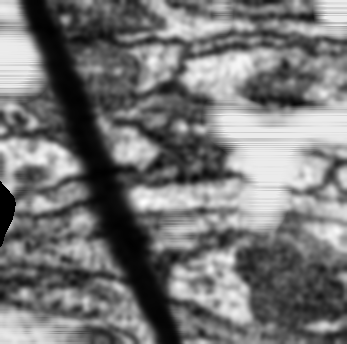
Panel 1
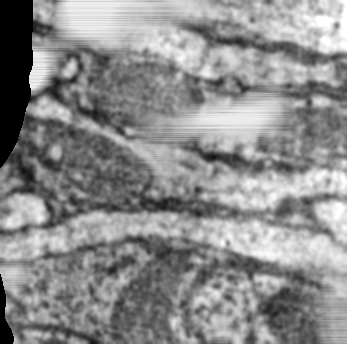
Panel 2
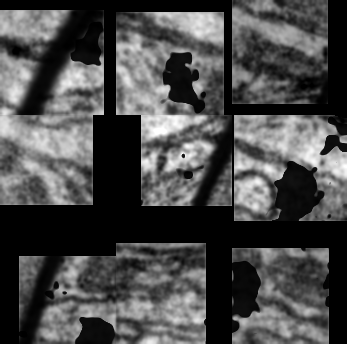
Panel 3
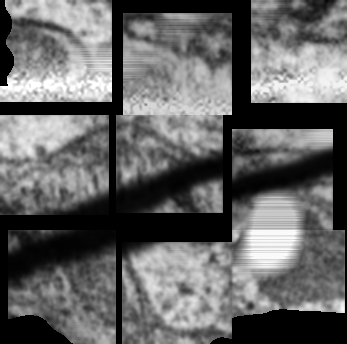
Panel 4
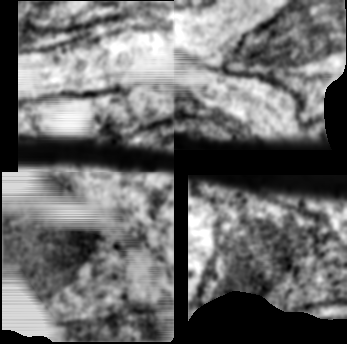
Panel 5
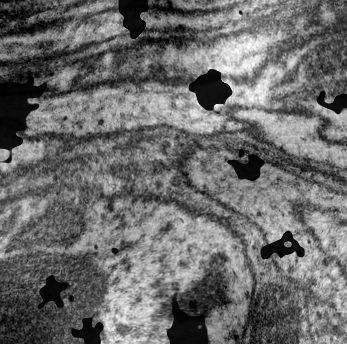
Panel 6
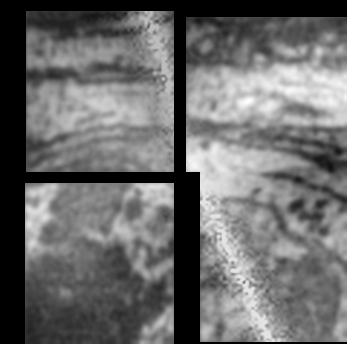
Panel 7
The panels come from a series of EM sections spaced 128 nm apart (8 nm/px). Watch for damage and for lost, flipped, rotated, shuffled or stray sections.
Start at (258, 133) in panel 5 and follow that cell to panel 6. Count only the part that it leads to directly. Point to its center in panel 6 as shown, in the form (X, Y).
(296, 135)

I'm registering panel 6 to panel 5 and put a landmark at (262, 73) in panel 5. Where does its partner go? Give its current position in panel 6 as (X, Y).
(299, 105)

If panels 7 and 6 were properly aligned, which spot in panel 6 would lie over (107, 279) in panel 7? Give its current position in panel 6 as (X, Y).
(72, 277)

